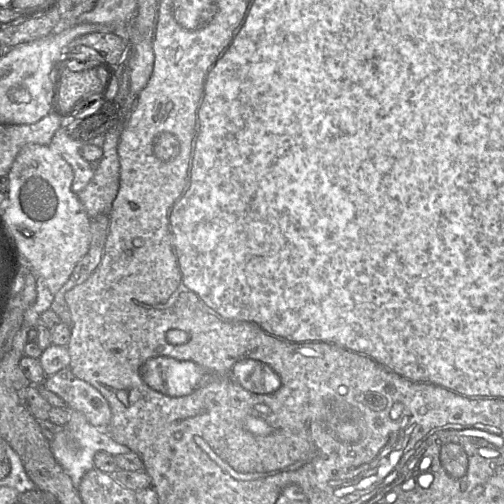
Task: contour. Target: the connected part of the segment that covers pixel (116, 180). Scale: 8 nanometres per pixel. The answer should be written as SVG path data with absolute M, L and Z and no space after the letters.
M118 123L105 134L103 156L99 167L88 185L78 194L90 218L99 214L109 215L120 188L120 162L118 143L122 123Z

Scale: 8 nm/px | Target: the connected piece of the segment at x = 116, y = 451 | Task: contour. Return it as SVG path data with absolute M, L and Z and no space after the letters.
M86 423L76 432L70 432L66 426L58 428L50 441L50 448L56 461L78 486L83 476L95 468L94 456L105 451L113 456L129 453L129 447L117 443L106 428L98 428Z

